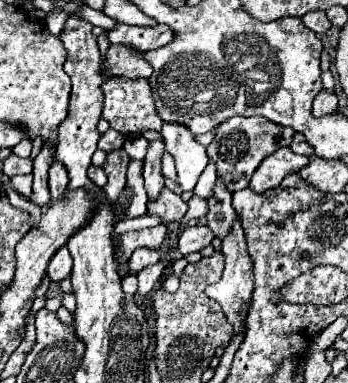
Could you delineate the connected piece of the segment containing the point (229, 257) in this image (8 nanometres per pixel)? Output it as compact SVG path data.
M240 222L234 224L234 232L230 232L230 238L226 238L226 242L222 242L222 252L224 252L224 258L226 258L222 278L216 284L206 288L206 296L214 298L222 306L228 322L234 326L234 334L244 334L246 324L244 324L242 306L248 304L248 300L252 298L254 278L252 274L252 258L250 258L250 254L246 250L246 238L244 238Z

